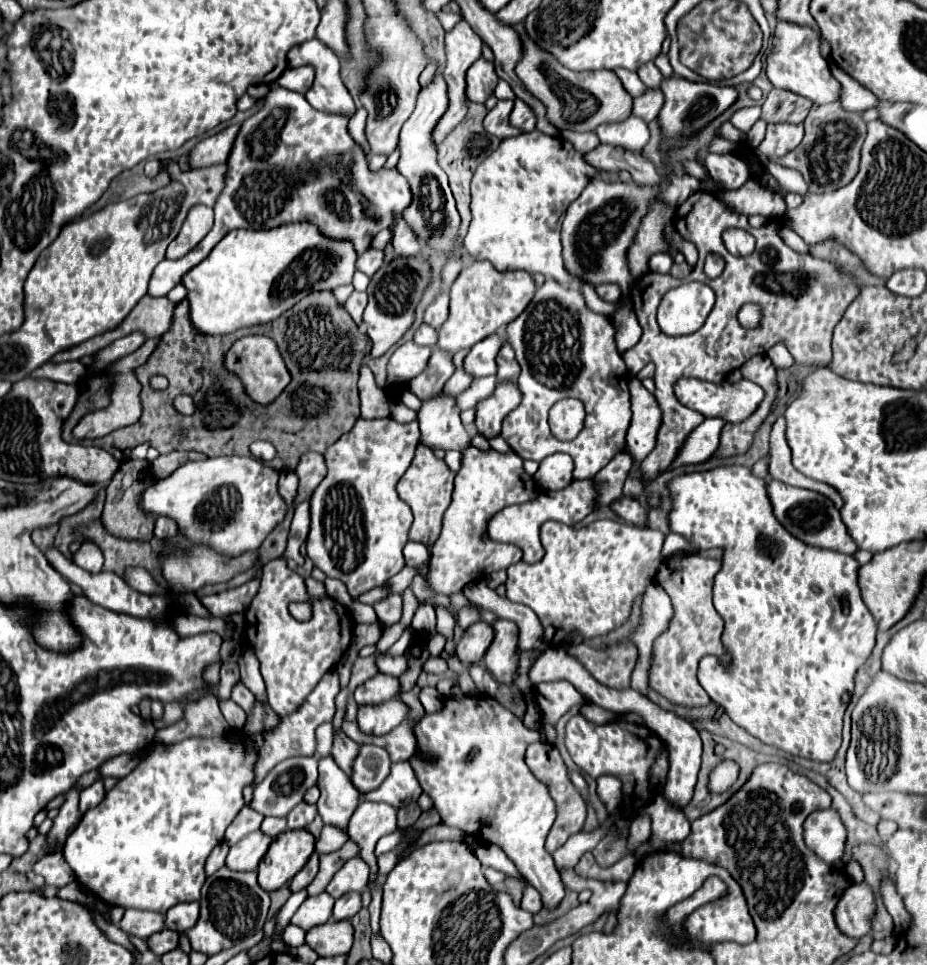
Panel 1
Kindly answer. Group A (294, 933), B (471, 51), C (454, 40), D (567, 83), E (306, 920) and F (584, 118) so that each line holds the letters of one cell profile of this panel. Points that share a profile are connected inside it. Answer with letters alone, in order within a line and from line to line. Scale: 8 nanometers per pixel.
A
B C
D F
E

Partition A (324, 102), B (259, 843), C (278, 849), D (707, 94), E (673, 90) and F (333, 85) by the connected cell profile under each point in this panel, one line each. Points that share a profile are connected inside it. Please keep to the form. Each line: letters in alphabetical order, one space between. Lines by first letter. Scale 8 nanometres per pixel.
A F
B
C
D E

